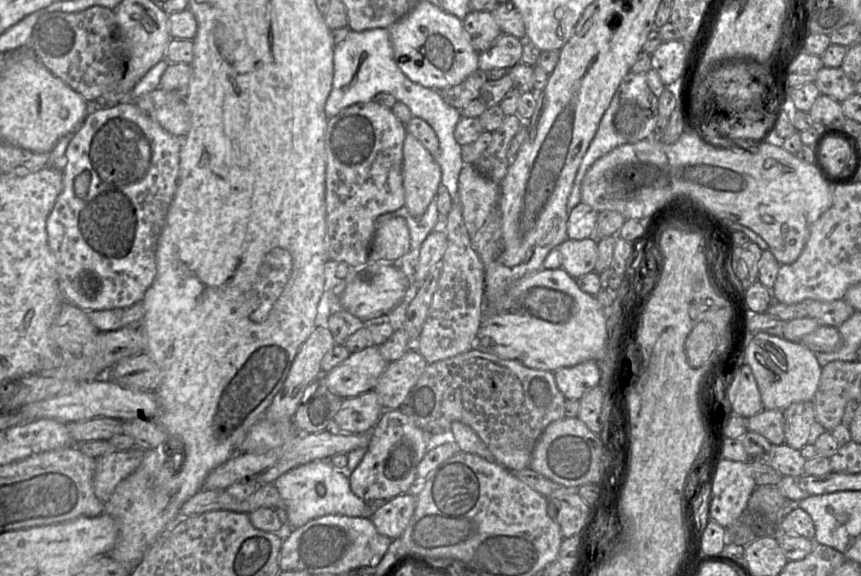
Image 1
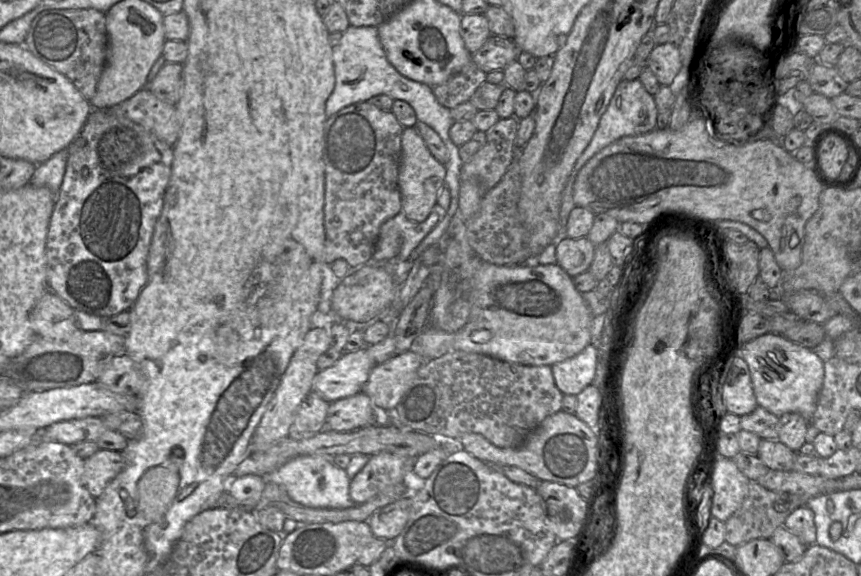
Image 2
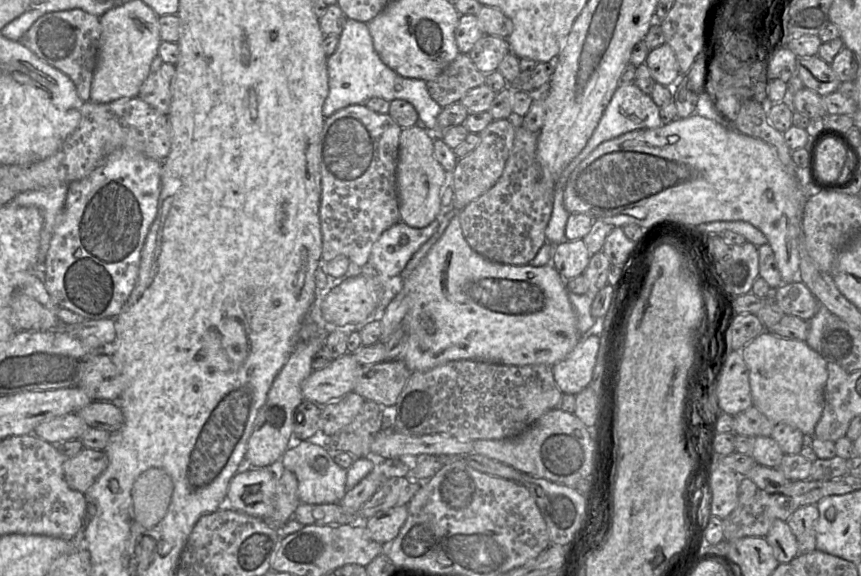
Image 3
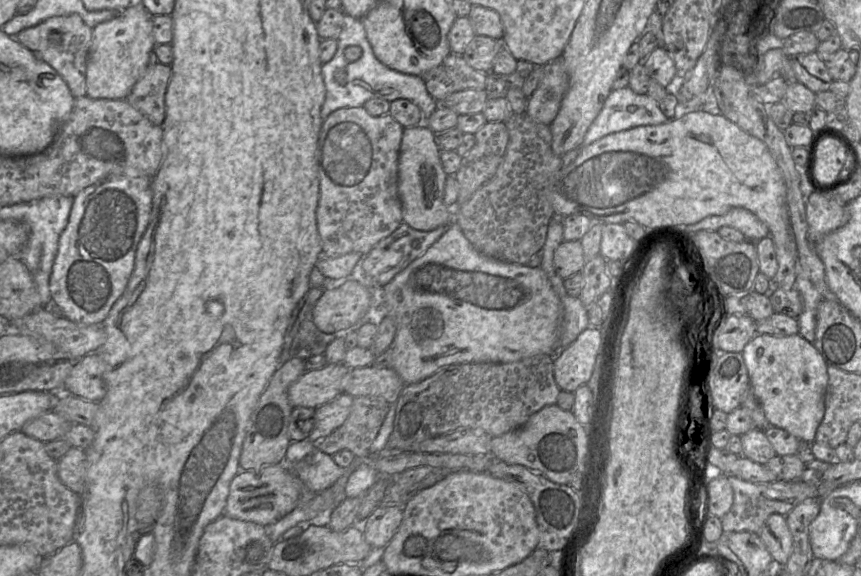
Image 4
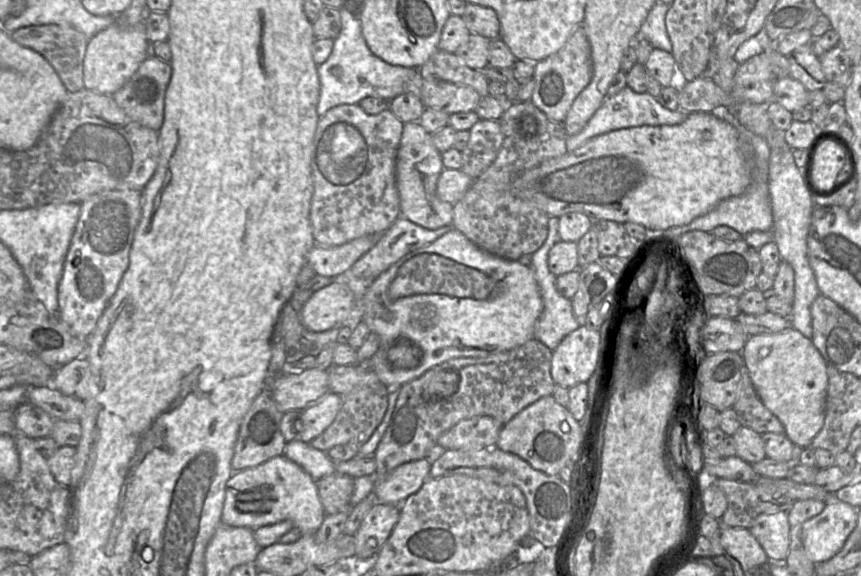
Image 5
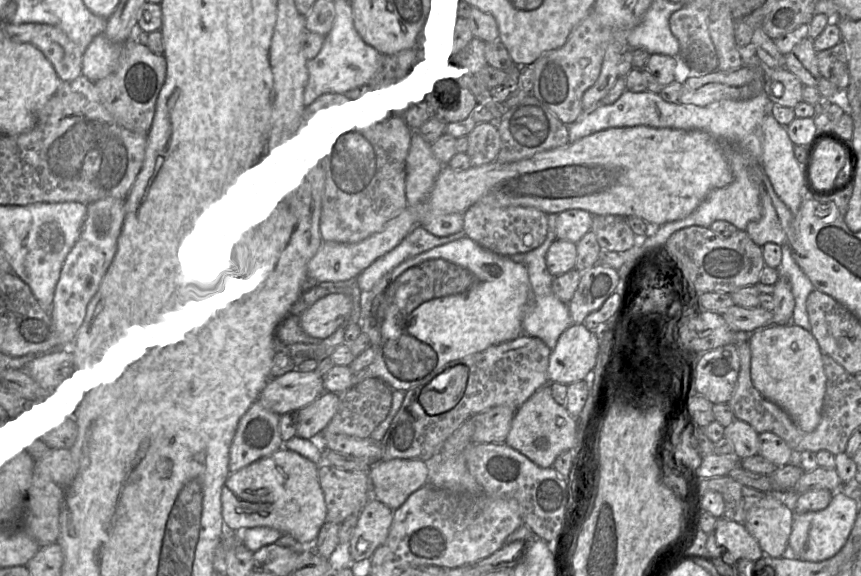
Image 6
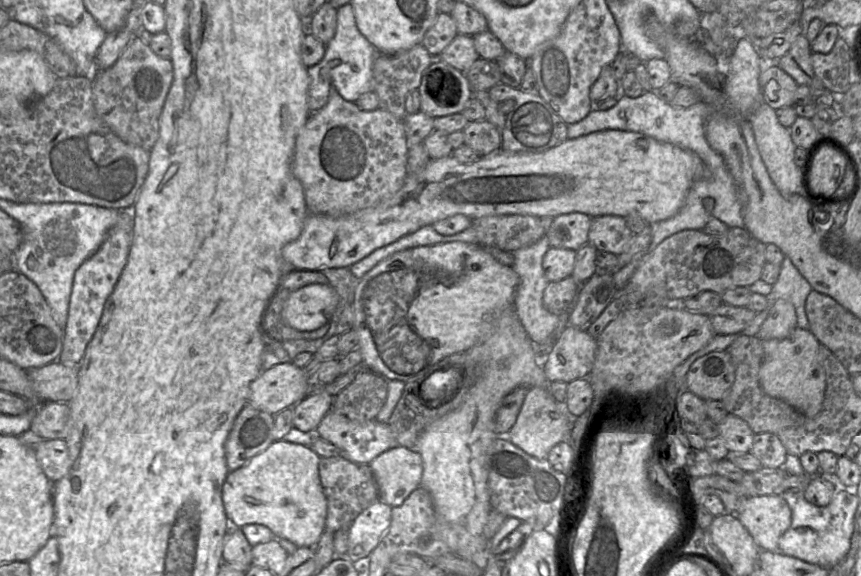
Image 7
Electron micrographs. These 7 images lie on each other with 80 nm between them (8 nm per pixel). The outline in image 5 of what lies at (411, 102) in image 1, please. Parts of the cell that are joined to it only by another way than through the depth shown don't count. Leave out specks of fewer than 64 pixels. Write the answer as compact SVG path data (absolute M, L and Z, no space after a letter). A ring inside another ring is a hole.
M345 4L338 9L341 18L341 30L334 39L332 51L327 60L317 66L320 81L320 96L317 104L318 116L329 109L343 104L358 104L366 97L378 97L391 101L403 93L415 93L420 98L423 79L419 69L391 65L375 56L369 49L361 31L359 6Z

